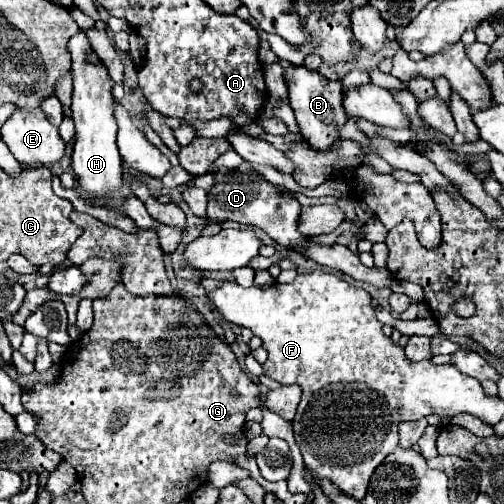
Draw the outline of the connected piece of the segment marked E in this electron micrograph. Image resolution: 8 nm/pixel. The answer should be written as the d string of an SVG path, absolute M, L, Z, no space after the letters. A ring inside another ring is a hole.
M17 109L1 127L1 139L7 143L15 159L23 167L41 167L57 163L65 153L65 141L59 135L59 129L45 117L45 113L35 109Z

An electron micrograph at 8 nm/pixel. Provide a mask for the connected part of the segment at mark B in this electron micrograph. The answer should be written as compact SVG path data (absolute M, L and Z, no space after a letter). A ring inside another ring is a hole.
M291 65L285 71L285 81L289 85L289 103L291 103L293 111L295 111L295 119L297 119L297 125L299 125L299 133L303 135L303 139L315 151L327 151L327 149L331 149L331 145L339 139L339 129L347 123L347 113L343 109L343 89L341 89L341 83L339 81L329 81L323 75L319 75L317 71L309 71L303 65L301 67Z

